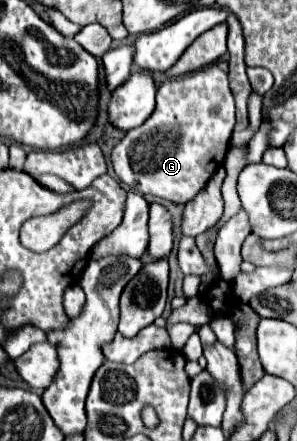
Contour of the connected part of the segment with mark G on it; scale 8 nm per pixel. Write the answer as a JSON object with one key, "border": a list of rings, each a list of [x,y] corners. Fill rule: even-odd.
{"border":[[[208,65],[200,71],[176,79],[166,79],[158,87],[154,113],[148,117],[146,123],[128,131],[122,137],[122,141],[112,151],[112,165],[116,175],[130,189],[142,195],[168,199],[172,203],[188,203],[204,189],[210,175],[222,165],[228,151],[232,129],[234,129],[234,97],[228,87],[228,75],[216,65]]]}

